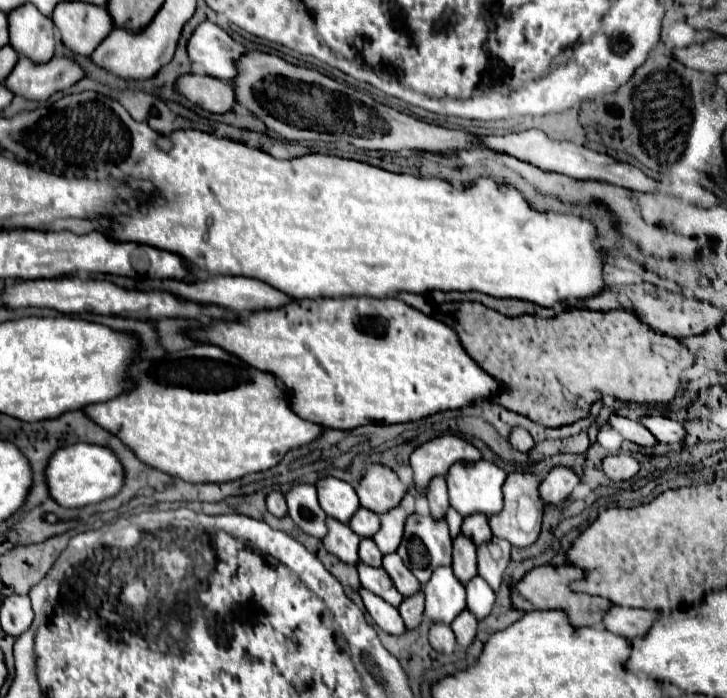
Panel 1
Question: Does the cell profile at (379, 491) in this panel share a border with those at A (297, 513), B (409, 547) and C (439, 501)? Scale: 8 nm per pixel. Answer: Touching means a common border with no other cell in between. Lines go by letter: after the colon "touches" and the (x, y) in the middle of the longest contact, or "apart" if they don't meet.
A: apart
B: apart
C: apart

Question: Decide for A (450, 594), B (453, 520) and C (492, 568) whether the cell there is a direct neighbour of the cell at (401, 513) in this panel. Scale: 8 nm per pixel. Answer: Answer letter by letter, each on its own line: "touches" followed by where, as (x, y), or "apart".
A: apart
B: apart
C: apart

